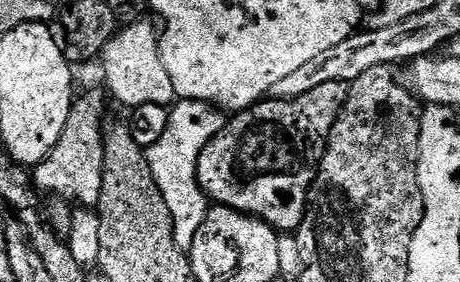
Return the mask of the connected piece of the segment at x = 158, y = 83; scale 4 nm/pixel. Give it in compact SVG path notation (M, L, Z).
M145 18L134 20L126 23L122 32L121 29L114 31L99 57L99 64L105 67L104 87L108 95L112 99L114 96L119 103L126 104L126 109L129 110L144 104L158 104L169 108L178 99L175 86L171 86L167 66L163 66L158 29L153 29L147 21Z

